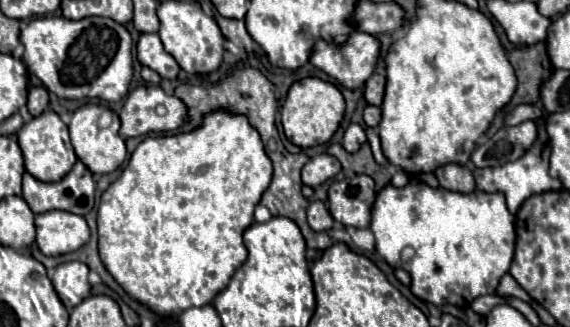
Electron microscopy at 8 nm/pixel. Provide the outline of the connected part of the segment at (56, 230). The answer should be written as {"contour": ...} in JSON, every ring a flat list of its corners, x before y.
{"contour":[[49,210,35,216,37,246,45,256,59,256,81,248,89,240,89,228,83,216]]}

